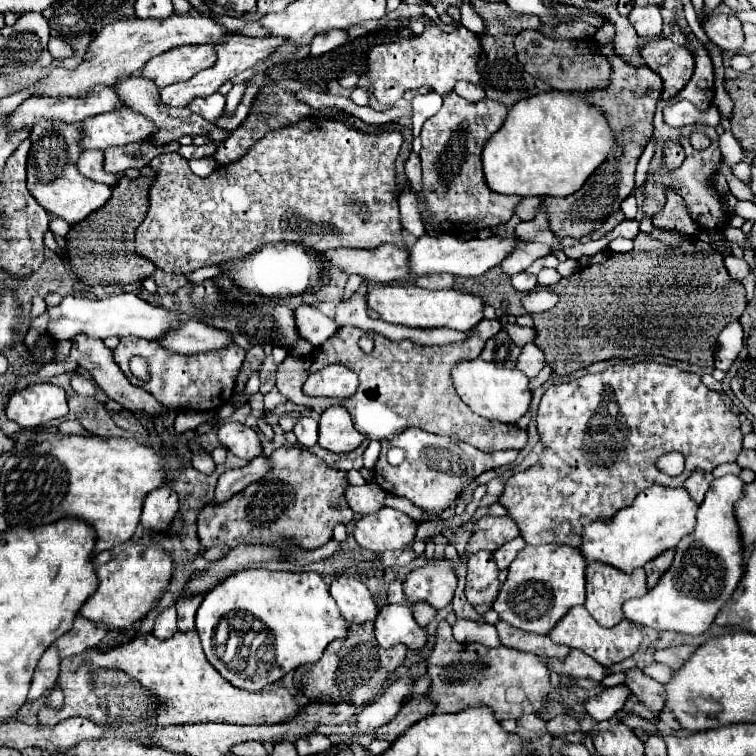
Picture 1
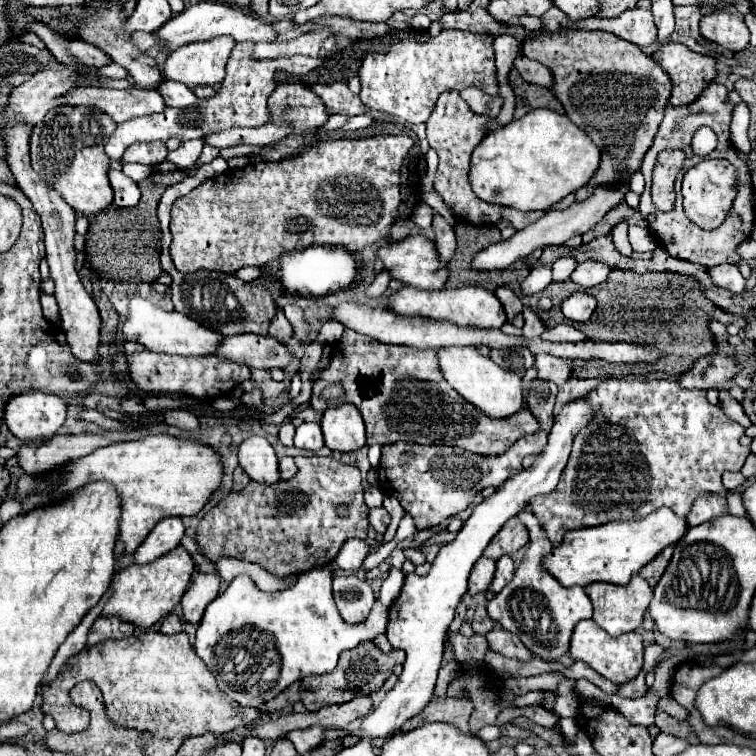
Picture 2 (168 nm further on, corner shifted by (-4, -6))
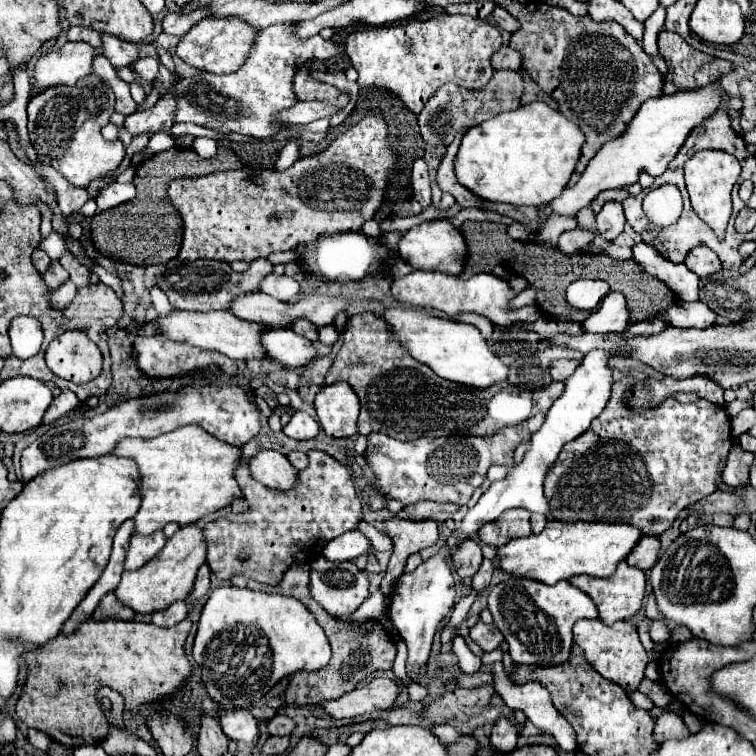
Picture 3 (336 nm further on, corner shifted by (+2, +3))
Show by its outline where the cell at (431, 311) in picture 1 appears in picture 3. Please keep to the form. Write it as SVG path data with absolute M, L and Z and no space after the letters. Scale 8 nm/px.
M415 270L403 278L395 278L391 284L391 294L395 300L405 302L409 306L435 308L449 316L455 316L459 312L475 312L485 316L489 322L497 326L511 326L513 322L535 322L541 316L535 304L523 308L511 308L509 302L517 296L515 290L509 286L507 280L493 274L475 274L463 280L459 276L451 276L439 270Z

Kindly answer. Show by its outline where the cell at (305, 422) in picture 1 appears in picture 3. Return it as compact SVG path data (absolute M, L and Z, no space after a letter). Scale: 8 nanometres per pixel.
M293 412L289 424L283 428L283 432L289 438L295 438L295 440L309 440L309 438L315 438L317 436L319 424L307 412Z

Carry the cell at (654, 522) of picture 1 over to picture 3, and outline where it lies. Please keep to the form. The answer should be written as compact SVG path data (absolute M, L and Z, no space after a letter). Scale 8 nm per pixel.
M547 522L541 534L529 534L519 540L509 540L505 548L497 548L497 568L517 576L549 586L559 580L569 580L577 574L607 578L615 572L617 564L627 558L633 546L641 540L641 532L631 524L605 524L605 522Z

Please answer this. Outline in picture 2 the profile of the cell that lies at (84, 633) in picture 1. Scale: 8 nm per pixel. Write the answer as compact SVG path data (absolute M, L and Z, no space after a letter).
M107 617L107 619L97 619L87 635L87 645L85 647L93 647L101 641L107 641L107 639L123 639L123 637L129 637L133 635L133 625L131 623L125 623L117 617Z

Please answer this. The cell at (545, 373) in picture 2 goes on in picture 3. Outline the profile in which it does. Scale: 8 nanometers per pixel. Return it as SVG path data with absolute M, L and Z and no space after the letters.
M555 360L555 362L551 364L549 372L551 372L551 378L553 378L553 380L565 382L579 366L581 366L581 362L577 362L577 360Z

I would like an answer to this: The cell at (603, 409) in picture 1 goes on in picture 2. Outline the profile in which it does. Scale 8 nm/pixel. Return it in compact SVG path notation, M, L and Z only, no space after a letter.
M609 379L609 381L603 381L599 387L595 387L593 391L587 393L585 397L587 405L591 405L591 411L593 411L593 419L575 435L575 441L573 441L573 451L571 451L571 457L569 457L569 463L567 463L567 469L563 469L561 473L561 479L559 479L559 485L555 491L551 491L549 495L539 495L539 497L533 497L529 501L529 509L531 513L539 519L539 523L543 525L543 531L547 533L547 539L557 547L561 545L563 541L563 535L565 531L571 531L571 529L581 529L581 527L593 527L593 525L603 525L605 521L617 521L617 519L641 519L645 517L647 513L659 509L659 507L669 507L669 509L675 509L675 513L679 517L685 517L691 509L691 503L693 499L699 495L699 493L707 493L707 491L713 491L713 493L727 493L727 489L723 487L721 483L721 475L725 469L729 471L739 471L745 463L745 457L751 453L749 447L743 447L739 443L739 439L743 437L745 429L731 421L719 405L711 405L707 401L707 395L705 395L705 389L683 389L679 385L677 379Z

